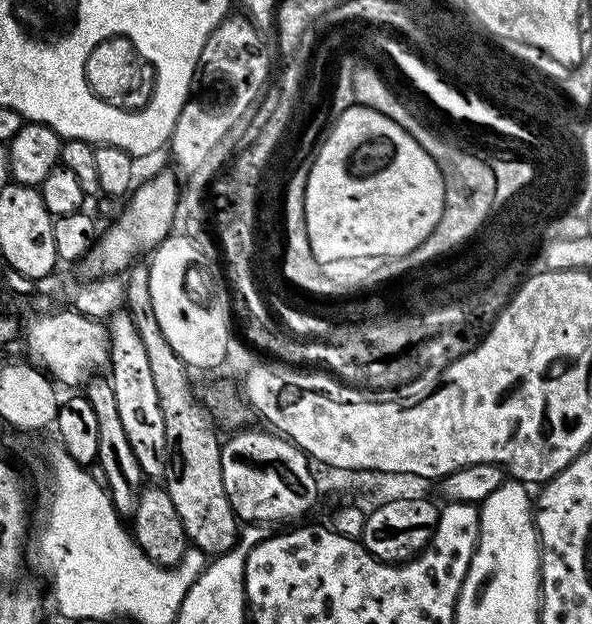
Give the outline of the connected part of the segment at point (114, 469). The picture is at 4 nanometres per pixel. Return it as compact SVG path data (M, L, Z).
M105 375L90 377L84 386L83 396L87 402L91 403L98 423L96 468L101 468L100 476L103 478L103 484L108 489L109 498L113 500L113 506L117 508L118 514L125 519L132 518L137 506L137 494L143 485L143 474L135 459L135 451L131 451L131 443L127 443L127 435L123 431L123 423L119 419L119 406L115 404L112 380Z

